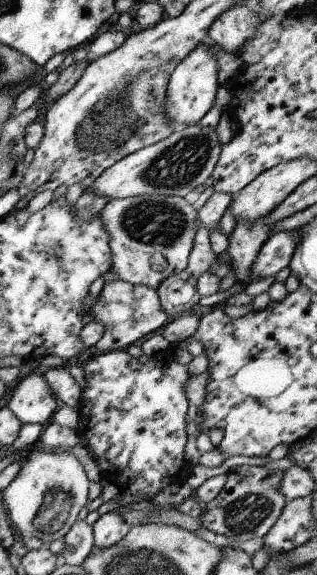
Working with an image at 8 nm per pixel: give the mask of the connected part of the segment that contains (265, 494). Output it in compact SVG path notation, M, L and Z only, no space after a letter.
M242 466L234 467L227 472L228 480L212 502L203 505L200 520L204 528L224 534L234 541L246 542L254 538L263 538L274 522L278 520L282 508L287 503L286 496L280 490L283 470L268 470L265 467Z

